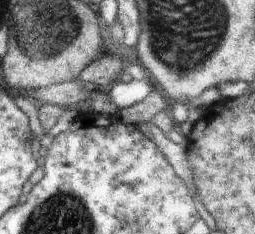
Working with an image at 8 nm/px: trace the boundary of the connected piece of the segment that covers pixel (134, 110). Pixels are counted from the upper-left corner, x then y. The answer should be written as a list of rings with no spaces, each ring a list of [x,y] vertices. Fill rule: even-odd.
[[[160,89],[153,90],[141,102],[119,110],[117,116],[124,124],[137,126],[139,123],[151,121],[162,110],[168,110],[169,106],[169,99],[163,95]]]

